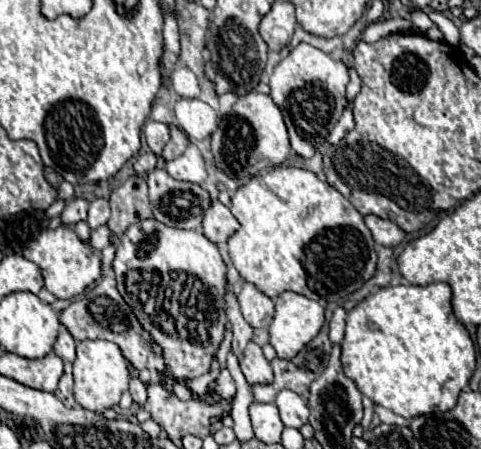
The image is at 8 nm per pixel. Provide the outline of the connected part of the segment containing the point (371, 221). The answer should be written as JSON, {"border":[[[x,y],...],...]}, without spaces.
{"border":[[[367,215],[365,225],[373,233],[375,243],[383,245],[383,247],[397,247],[405,237],[405,233],[403,233],[403,229],[399,225],[395,225],[389,219],[381,219],[377,215]]]}

